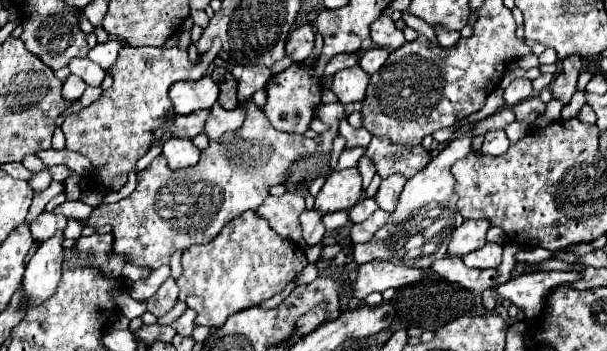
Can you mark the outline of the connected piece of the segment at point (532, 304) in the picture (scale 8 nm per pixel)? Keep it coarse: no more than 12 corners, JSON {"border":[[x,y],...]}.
{"border":[[577,271],[525,273],[497,289],[533,323],[545,295],[581,279]]}

